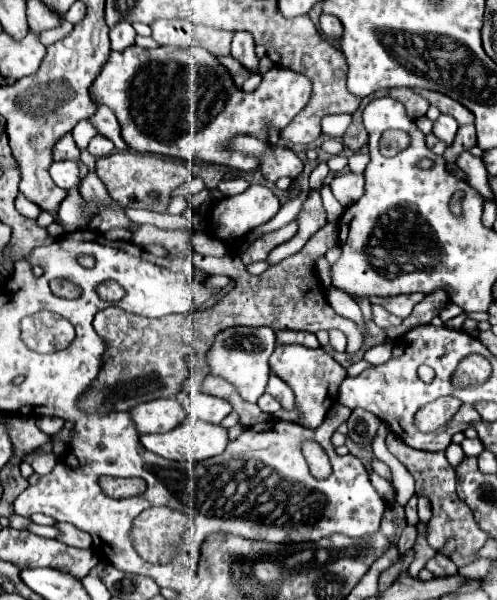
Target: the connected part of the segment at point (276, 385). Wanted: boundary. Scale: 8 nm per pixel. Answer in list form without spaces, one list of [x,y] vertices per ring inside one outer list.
[[[270,376],[270,380],[268,380],[268,388],[266,388],[266,392],[270,394],[270,396],[274,396],[280,404],[282,404],[282,408],[284,410],[292,410],[294,406],[296,406],[296,398],[294,398],[294,392],[290,390],[290,386],[286,384],[286,382],[282,382],[278,376]]]

